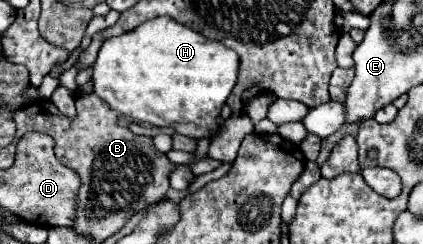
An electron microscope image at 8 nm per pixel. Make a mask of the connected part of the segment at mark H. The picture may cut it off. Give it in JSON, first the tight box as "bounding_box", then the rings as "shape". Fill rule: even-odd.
{"bounding_box":[91,16,239,138],"shape":[[[165,16],[149,20],[123,36],[107,38],[97,54],[91,82],[93,92],[115,112],[135,120],[147,120],[155,126],[171,126],[177,133],[191,138],[203,138],[219,128],[215,118],[235,86],[237,66],[239,58],[233,50]]]}

